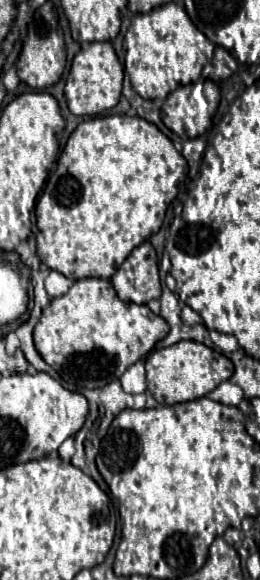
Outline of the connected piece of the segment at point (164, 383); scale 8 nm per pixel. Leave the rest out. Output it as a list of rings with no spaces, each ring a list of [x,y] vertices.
[[[180,341],[170,347],[156,349],[146,357],[148,391],[160,405],[174,405],[204,397],[210,391],[214,391],[222,381],[230,379],[232,373],[234,365],[226,355],[196,341]]]

